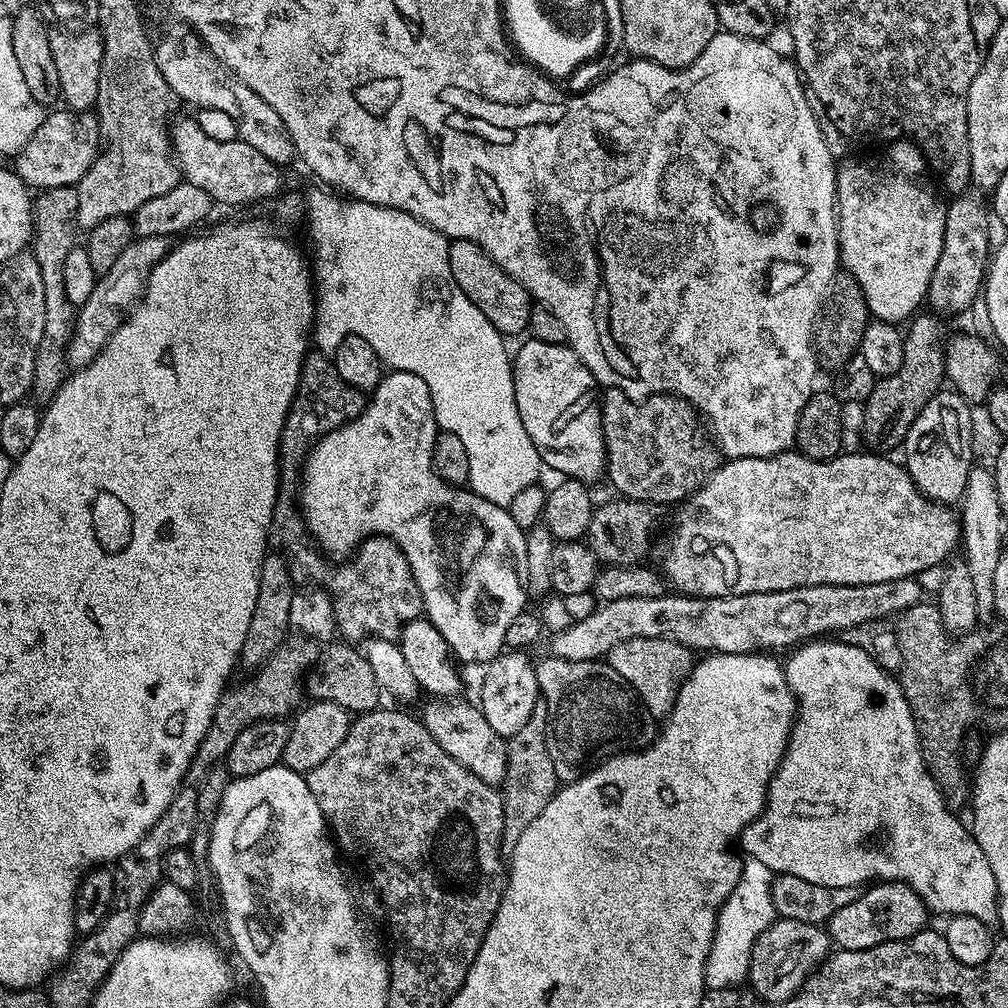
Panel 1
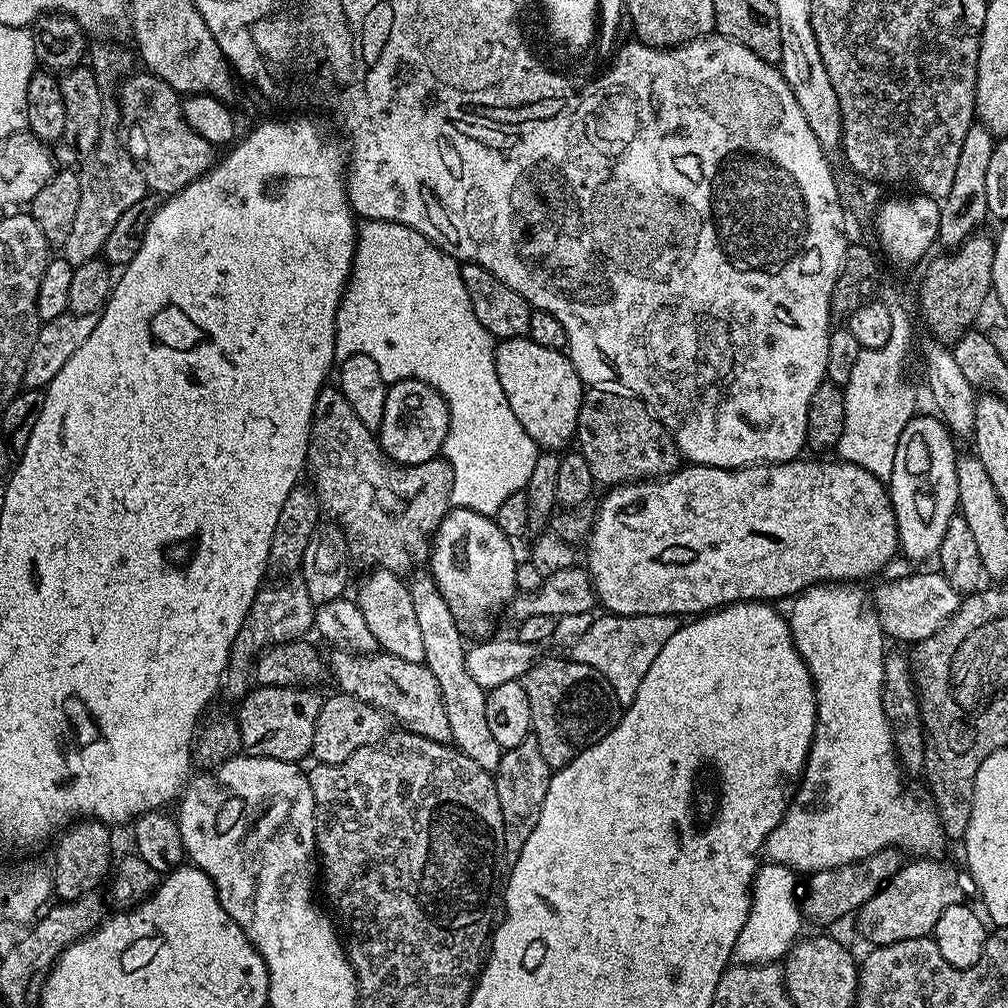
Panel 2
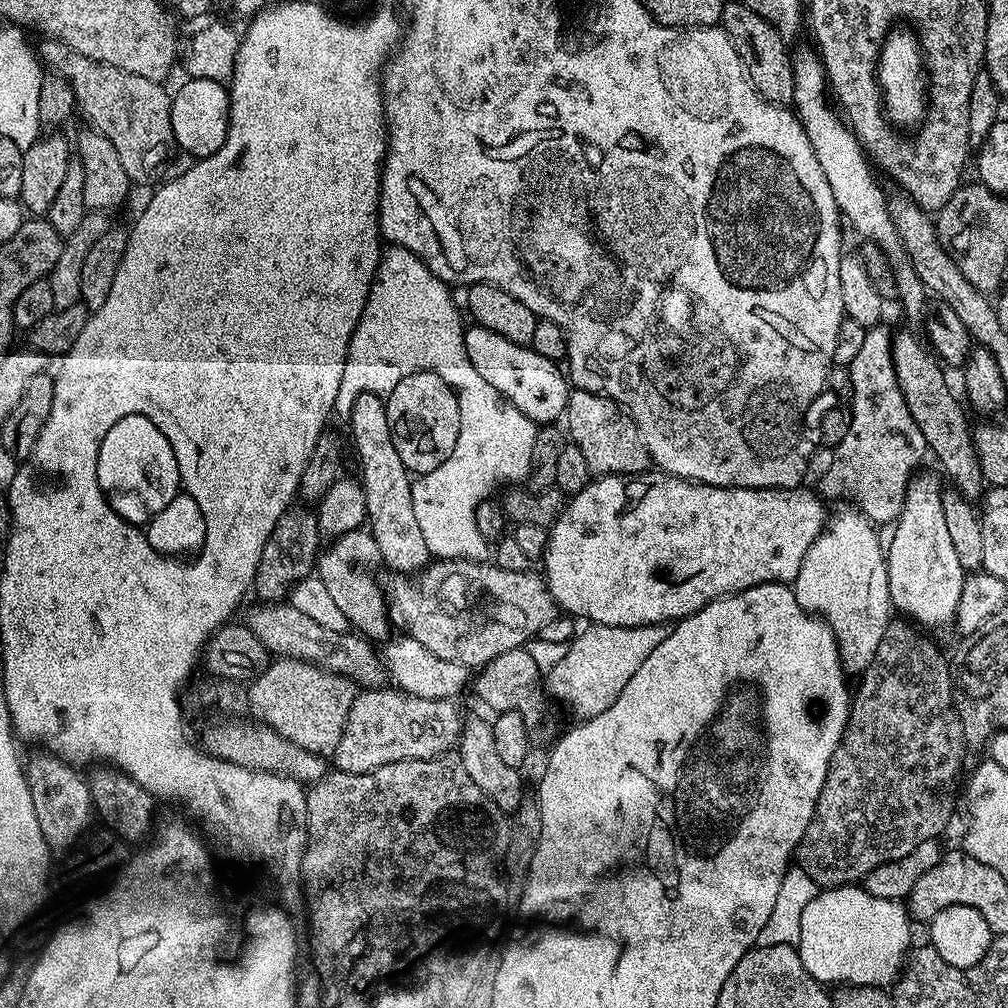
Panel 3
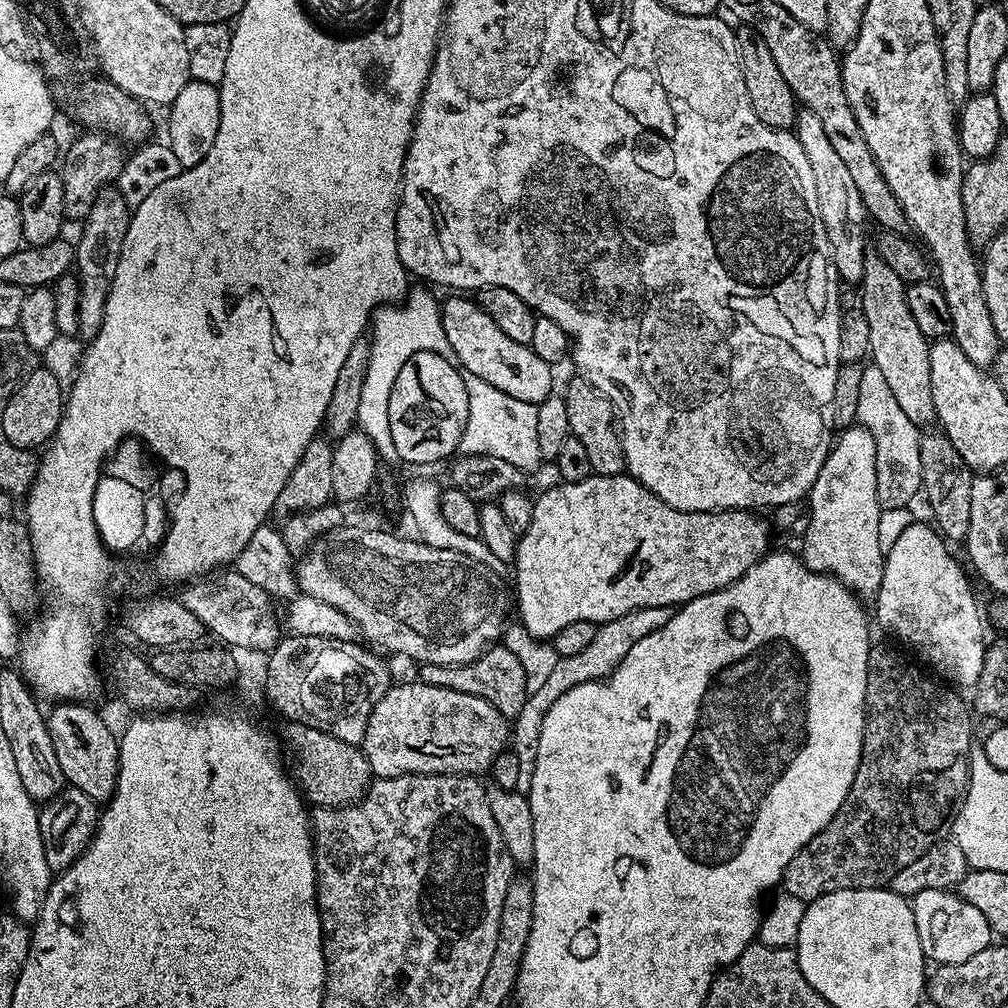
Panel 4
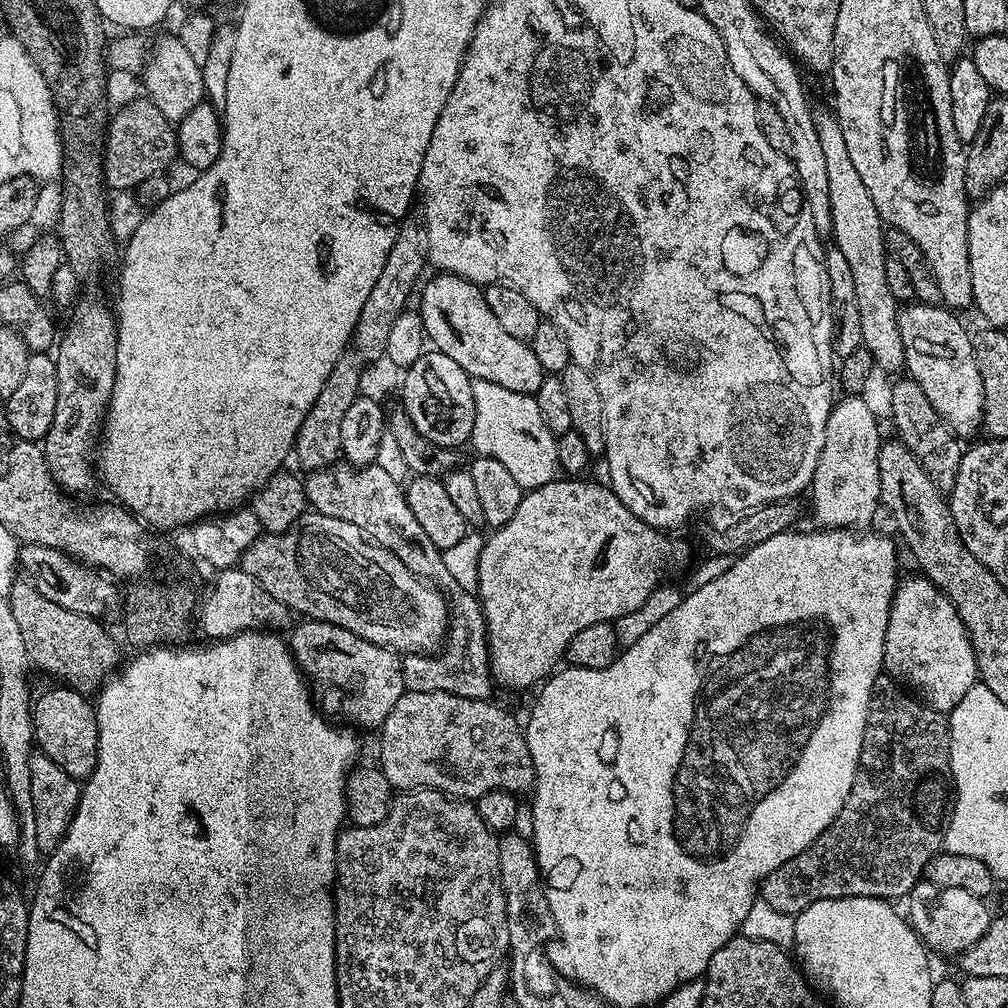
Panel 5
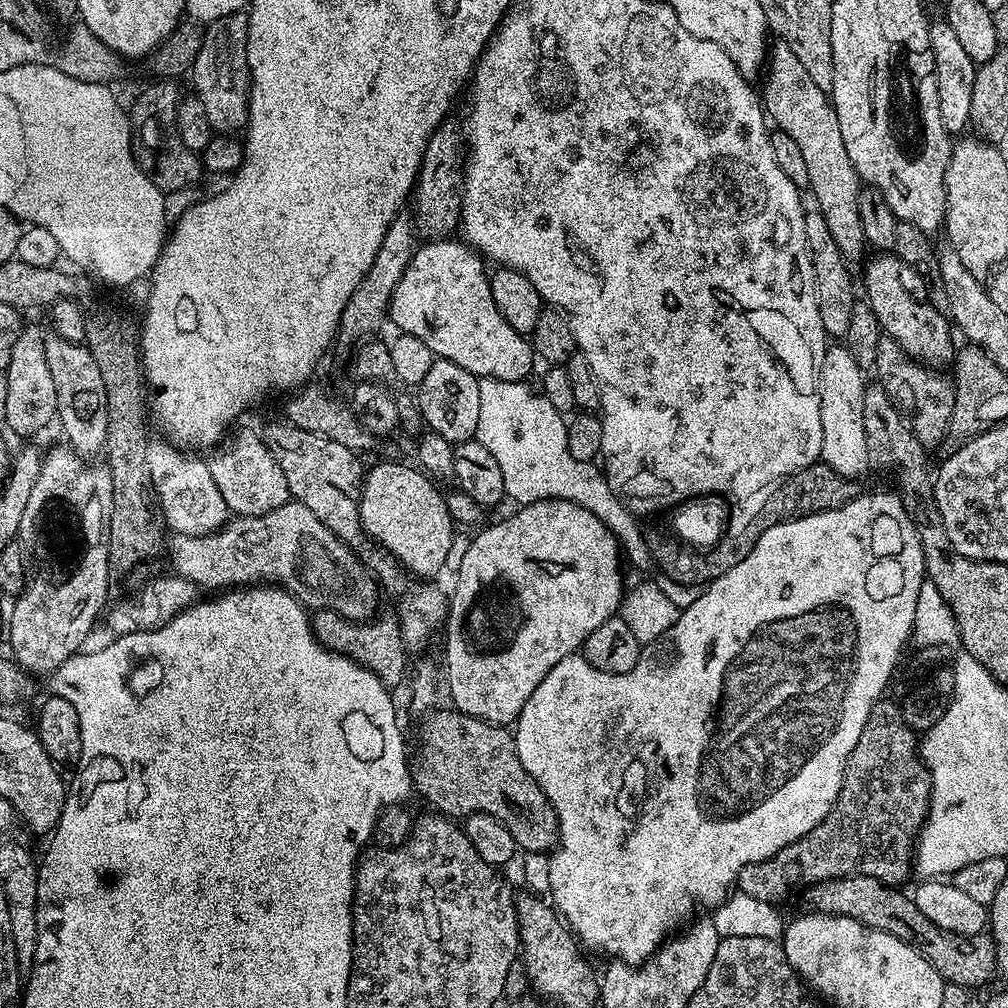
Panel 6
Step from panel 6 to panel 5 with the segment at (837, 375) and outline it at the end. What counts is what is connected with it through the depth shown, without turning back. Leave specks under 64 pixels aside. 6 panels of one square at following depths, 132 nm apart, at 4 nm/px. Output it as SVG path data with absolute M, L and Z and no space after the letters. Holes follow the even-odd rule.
M845 395L843 397L843 399L844 400L837 399L835 401L835 403L833 403L833 405L832 405L832 413L830 414L830 418L826 422L826 442L822 446L822 454L818 458L818 466L814 470L814 478L812 479L812 483L810 485L810 493L812 492L812 512L814 515L816 515L817 522L820 523L817 525L819 525L819 527L821 529L824 529L824 530L827 530L830 528L843 528L845 530L848 530L848 529L851 529L853 526L860 526L860 525L856 525L856 524L868 524L868 523L870 523L871 520L874 519L876 516L876 508L878 509L878 501L880 498L880 483L878 482L878 454L880 453L880 445L882 443L882 435L880 436L880 428L878 425L876 425L876 416L874 413L872 413L871 406L868 405L866 401L864 401L865 397L863 395L859 395L859 396Z

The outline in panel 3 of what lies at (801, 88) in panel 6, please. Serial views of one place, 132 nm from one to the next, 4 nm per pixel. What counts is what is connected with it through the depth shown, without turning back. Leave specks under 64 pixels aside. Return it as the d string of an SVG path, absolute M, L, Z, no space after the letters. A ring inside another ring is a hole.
M897 331L892 337L894 370L897 372L898 386L905 396L910 415L918 424L927 451L940 459L944 467L943 475L953 480L955 491L973 502L979 501L986 491L986 481L976 457L976 447L972 441L972 428L964 417L965 405L956 401L941 361L926 347L925 341L912 332ZM925 348L925 349L924 349ZM941 368L941 369L940 369ZM944 371L944 372L943 372ZM964 407L964 408L963 408Z

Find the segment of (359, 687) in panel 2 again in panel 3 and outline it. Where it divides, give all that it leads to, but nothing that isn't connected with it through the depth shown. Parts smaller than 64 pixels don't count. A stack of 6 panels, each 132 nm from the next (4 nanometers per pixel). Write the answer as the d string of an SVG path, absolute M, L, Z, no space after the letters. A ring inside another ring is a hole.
M256 602L246 617L248 629L266 646L273 657L286 660L305 660L339 676L353 680L361 689L378 688L385 683L386 669L381 657L372 653L373 645L356 634L329 630L314 622L291 602Z

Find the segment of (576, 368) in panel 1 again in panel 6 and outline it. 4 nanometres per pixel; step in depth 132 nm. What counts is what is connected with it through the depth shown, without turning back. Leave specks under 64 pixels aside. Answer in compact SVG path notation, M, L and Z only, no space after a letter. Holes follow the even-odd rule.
M460 238L421 243L392 292L390 320L400 327L397 329L401 333L422 338L422 342L430 346L433 357L454 362L478 378L502 382L527 381L534 361L534 349L525 333L514 330L514 326L510 326L510 322L498 314L494 294L490 294L490 276L487 271L484 273L483 263L485 261Z

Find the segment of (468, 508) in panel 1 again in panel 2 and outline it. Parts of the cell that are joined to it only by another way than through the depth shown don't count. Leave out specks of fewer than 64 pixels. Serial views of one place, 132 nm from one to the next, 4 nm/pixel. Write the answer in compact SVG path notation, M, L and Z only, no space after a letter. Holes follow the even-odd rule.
M400 380L389 387L378 429L378 443L389 461L407 466L437 459L447 433L448 407L429 384L417 380ZM449 514L436 527L436 531L430 540L430 574L442 594L446 598L446 606L450 606L450 614L457 624L473 628L480 634L488 634L492 628L492 619L500 611L507 609L517 595L516 587L516 565L518 557L512 549L513 541L502 530L495 526L489 528L472 528L472 524L467 515Z

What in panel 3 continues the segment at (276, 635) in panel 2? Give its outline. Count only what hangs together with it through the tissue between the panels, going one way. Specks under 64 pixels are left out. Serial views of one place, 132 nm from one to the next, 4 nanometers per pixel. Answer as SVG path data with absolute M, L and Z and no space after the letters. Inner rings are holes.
M289 510L274 526L266 546L262 550L262 558L258 562L254 592L261 601L280 602L289 595L290 589L297 580L304 580L313 575L317 563L318 549L322 543L320 528L316 525L317 513L296 512Z

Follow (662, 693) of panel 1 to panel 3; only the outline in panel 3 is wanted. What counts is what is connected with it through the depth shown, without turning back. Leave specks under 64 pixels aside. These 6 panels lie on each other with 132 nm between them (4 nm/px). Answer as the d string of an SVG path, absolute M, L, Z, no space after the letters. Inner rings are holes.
M593 624L584 627L569 641L566 651L544 676L547 695L566 702L581 719L592 719L610 709L618 694L633 678L635 671L655 647L672 633L673 625L647 624L638 627L614 627Z

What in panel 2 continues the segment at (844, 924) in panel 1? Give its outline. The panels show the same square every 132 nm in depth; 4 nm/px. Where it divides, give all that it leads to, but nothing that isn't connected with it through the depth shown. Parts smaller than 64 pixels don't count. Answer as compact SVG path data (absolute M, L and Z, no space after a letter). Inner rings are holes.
M912 858L909 859L898 870L898 874L884 886L870 902L866 902L860 911L855 913L854 921L860 927L860 932L869 940L869 945L879 946L882 944L893 944L902 942L910 938L922 938L923 936L932 936L936 930L938 918L942 918L942 910L946 910L955 904L965 903L964 888L939 864L936 858Z

